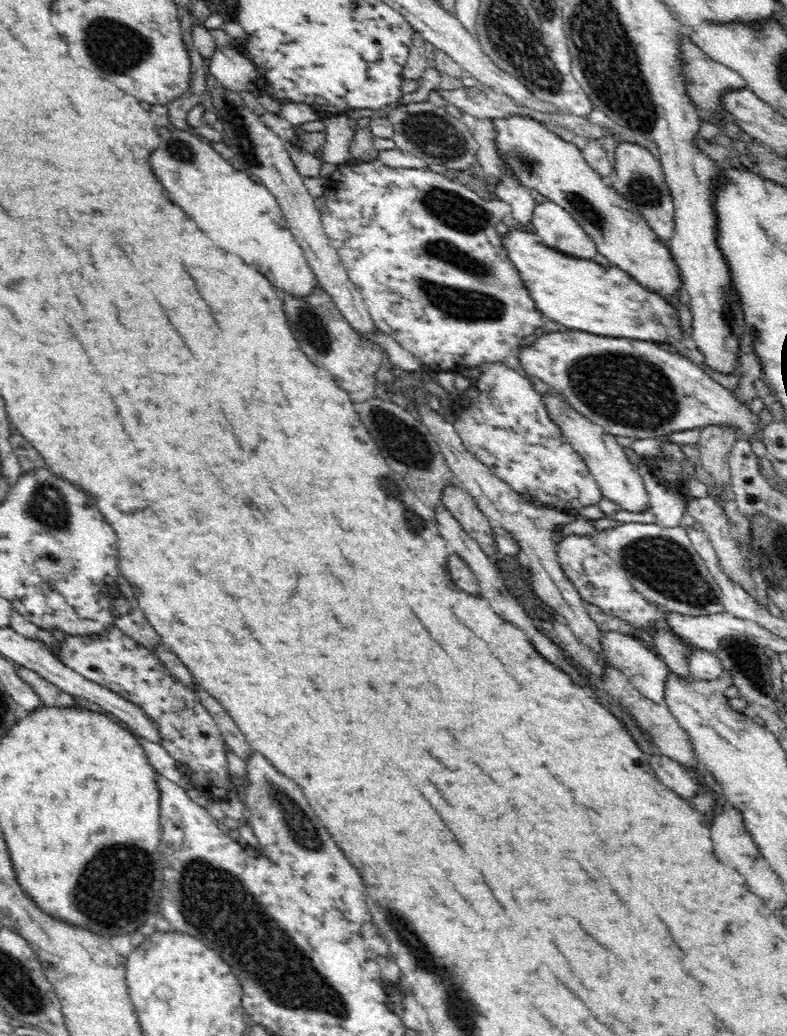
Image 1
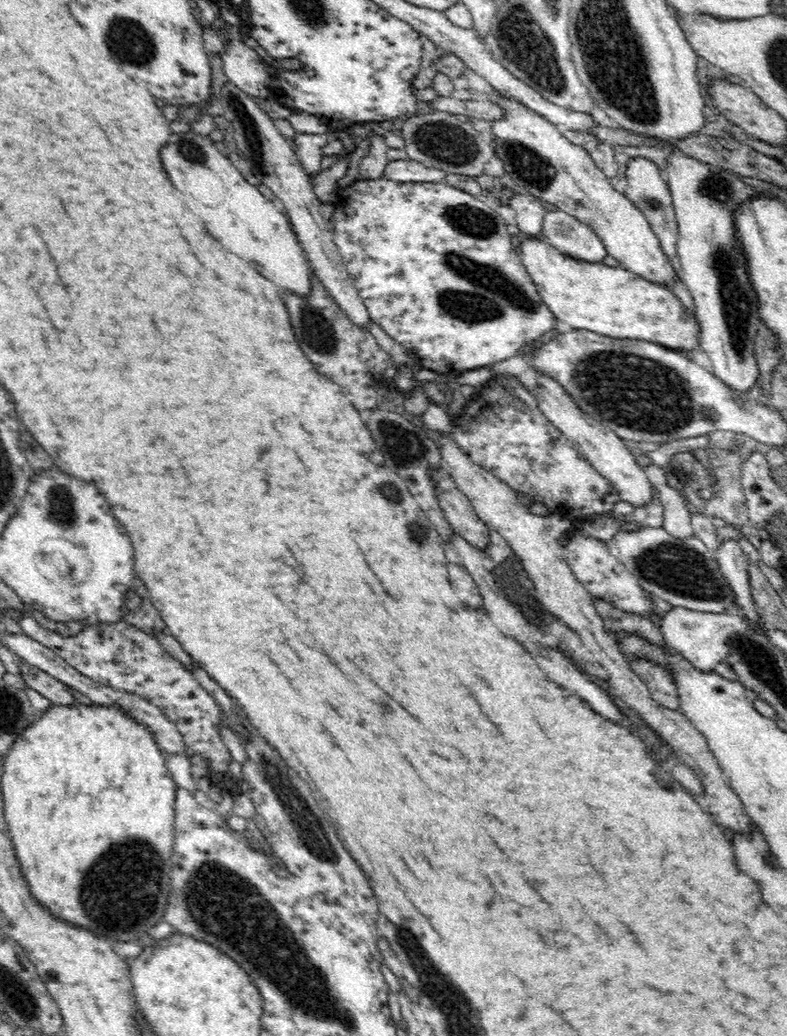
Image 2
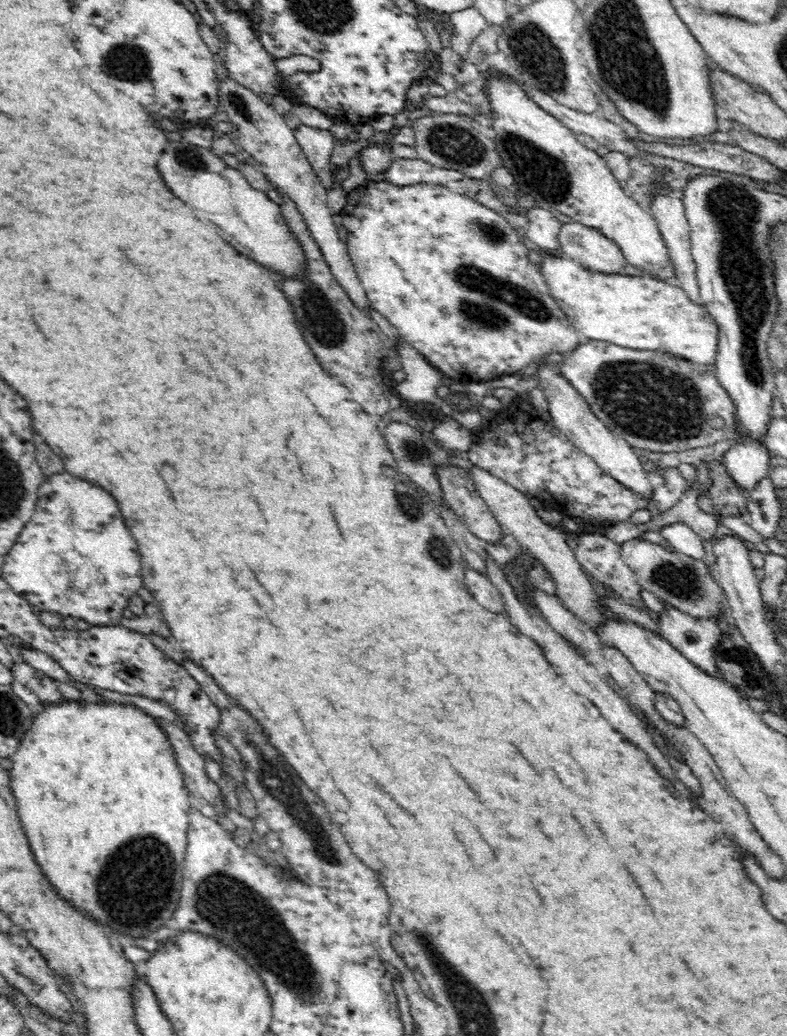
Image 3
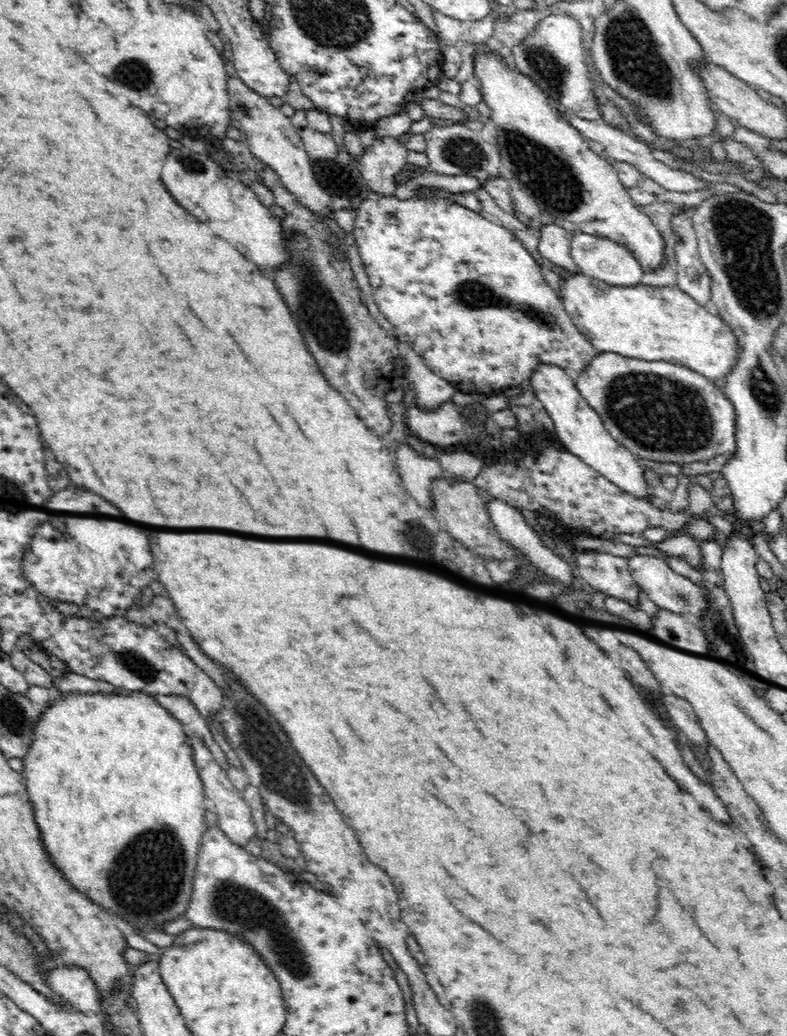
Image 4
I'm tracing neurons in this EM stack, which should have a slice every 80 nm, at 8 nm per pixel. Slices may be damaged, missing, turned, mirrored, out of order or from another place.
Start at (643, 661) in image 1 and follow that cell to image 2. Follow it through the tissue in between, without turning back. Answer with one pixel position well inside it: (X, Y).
(663, 689)

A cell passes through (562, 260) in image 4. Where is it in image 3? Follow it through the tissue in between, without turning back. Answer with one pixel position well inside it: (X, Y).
(544, 229)

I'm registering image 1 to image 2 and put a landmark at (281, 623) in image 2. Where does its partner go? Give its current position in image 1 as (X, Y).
(288, 639)

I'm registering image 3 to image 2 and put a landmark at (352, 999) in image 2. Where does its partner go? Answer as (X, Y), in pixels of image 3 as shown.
(348, 991)

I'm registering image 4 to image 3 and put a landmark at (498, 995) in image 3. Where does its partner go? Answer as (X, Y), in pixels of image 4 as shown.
(499, 990)

